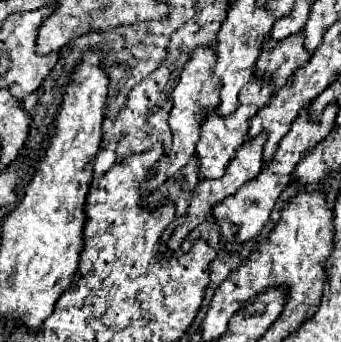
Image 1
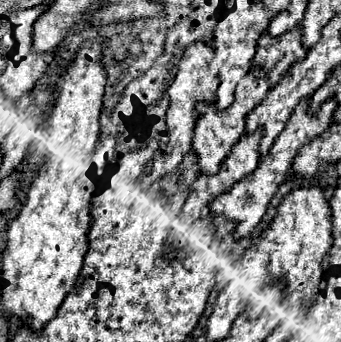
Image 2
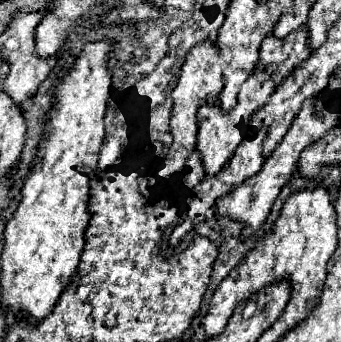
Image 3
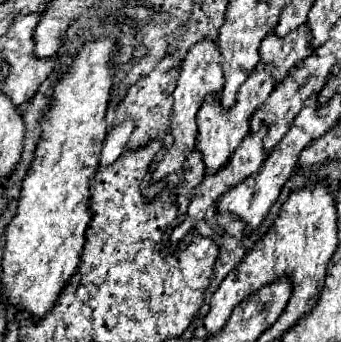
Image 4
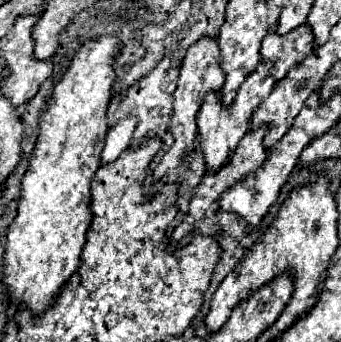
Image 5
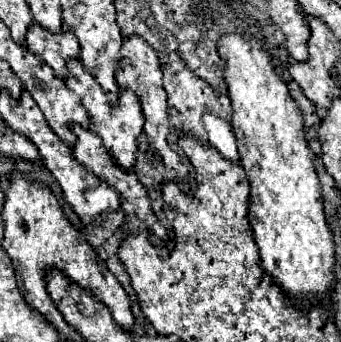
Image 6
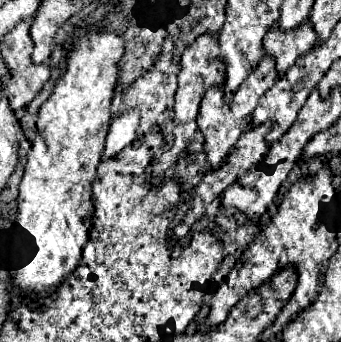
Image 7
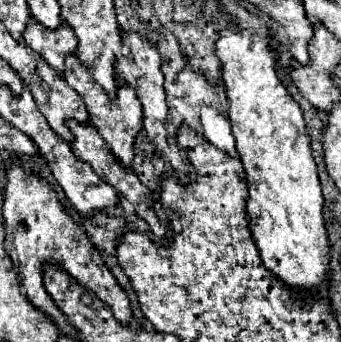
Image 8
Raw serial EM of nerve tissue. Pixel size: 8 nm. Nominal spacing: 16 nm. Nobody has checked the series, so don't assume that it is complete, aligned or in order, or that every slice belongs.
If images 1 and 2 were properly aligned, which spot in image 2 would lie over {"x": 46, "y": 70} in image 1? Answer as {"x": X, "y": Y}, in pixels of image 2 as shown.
{"x": 42, "y": 67}

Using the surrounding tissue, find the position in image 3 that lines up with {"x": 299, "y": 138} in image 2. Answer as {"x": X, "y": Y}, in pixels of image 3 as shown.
{"x": 303, "y": 141}

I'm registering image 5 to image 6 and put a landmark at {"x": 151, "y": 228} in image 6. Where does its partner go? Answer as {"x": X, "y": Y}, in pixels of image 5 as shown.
{"x": 189, "y": 228}

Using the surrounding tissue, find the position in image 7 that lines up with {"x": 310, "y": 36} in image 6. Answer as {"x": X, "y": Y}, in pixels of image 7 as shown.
{"x": 30, "y": 36}

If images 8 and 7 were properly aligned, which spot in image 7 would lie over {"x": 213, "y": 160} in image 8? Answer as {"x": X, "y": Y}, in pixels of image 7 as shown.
{"x": 127, "y": 160}

